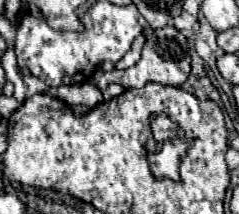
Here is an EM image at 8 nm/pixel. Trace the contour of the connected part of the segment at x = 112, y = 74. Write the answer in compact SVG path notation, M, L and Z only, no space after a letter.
M165 26L165 28L153 30L153 34L147 38L141 58L135 66L131 66L127 70L111 70L109 72L97 70L93 76L93 82L99 90L105 90L107 84L111 84L111 82L121 84L123 88L141 88L147 82L159 82L163 86L181 86L189 78L189 72L191 72L191 58L189 58L187 38L173 26Z

